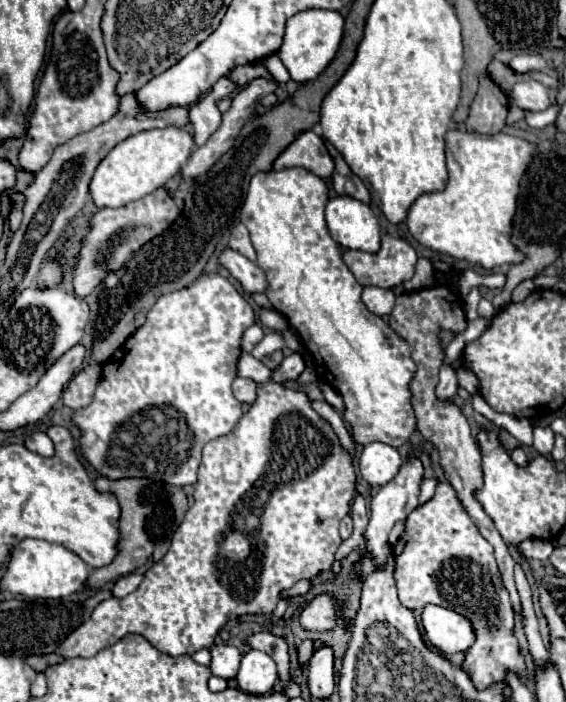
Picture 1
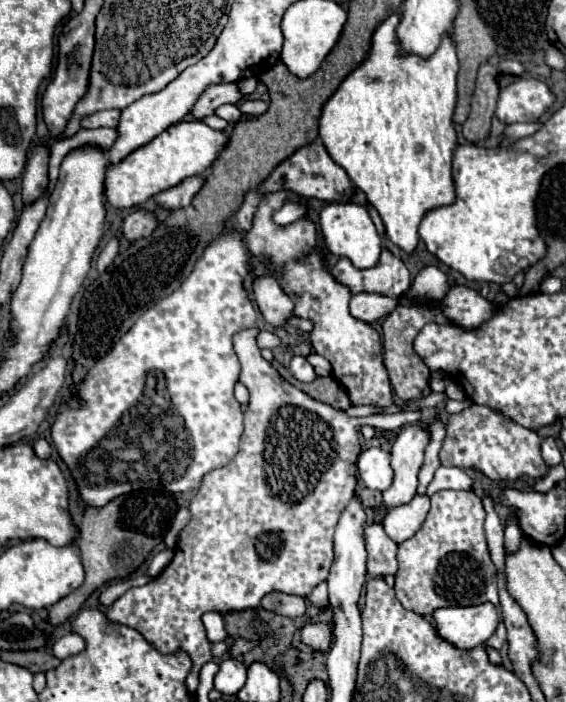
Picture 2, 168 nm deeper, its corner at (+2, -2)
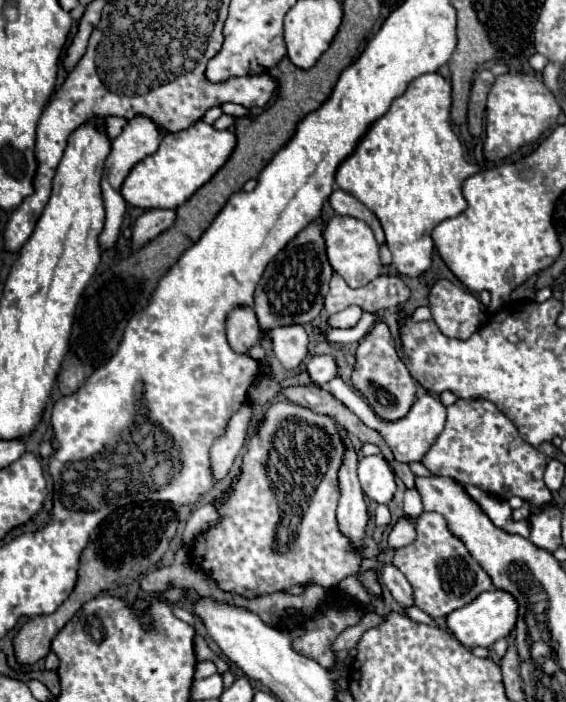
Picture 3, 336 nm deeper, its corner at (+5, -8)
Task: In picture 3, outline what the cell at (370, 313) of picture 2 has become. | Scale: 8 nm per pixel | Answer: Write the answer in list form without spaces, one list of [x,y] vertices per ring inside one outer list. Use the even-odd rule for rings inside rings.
[[[348,306],[346,310],[330,316],[330,326],[332,328],[352,328],[352,326],[358,324],[360,318],[362,318],[362,308]]]

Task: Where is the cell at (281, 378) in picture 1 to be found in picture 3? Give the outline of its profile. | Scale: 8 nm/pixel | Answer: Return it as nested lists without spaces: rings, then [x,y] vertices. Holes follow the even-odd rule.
[[[314,356],[306,362],[306,372],[314,384],[324,386],[336,376],[336,362],[332,356]]]

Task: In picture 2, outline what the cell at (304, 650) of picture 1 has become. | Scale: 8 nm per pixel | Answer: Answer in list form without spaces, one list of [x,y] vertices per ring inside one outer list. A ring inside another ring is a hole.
[[[333,622],[327,624],[307,624],[301,630],[301,638],[307,646],[315,648],[315,650],[329,650],[331,646],[331,636],[333,636]]]

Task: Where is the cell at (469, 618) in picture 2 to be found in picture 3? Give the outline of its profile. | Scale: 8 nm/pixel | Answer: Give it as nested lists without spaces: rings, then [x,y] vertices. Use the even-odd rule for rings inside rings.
[[[490,590],[490,592],[482,592],[474,602],[466,604],[464,608],[450,612],[446,616],[446,628],[466,648],[476,648],[476,646],[490,648],[496,640],[506,638],[514,630],[516,614],[518,614],[518,604],[512,598],[512,594],[504,590]]]

